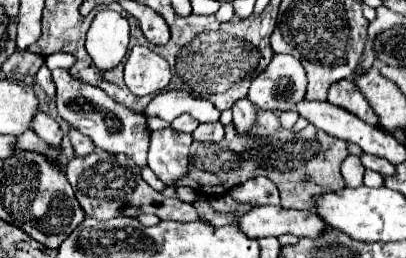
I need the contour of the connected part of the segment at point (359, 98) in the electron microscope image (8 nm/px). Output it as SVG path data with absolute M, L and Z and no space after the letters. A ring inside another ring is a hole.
M350 79L336 81L336 85L332 85L332 89L328 89L328 99L326 101L332 103L332 105L338 105L342 109L348 109L348 111L356 113L368 125L378 125L376 113L372 111L372 107L364 99L364 95L354 87L354 83Z

